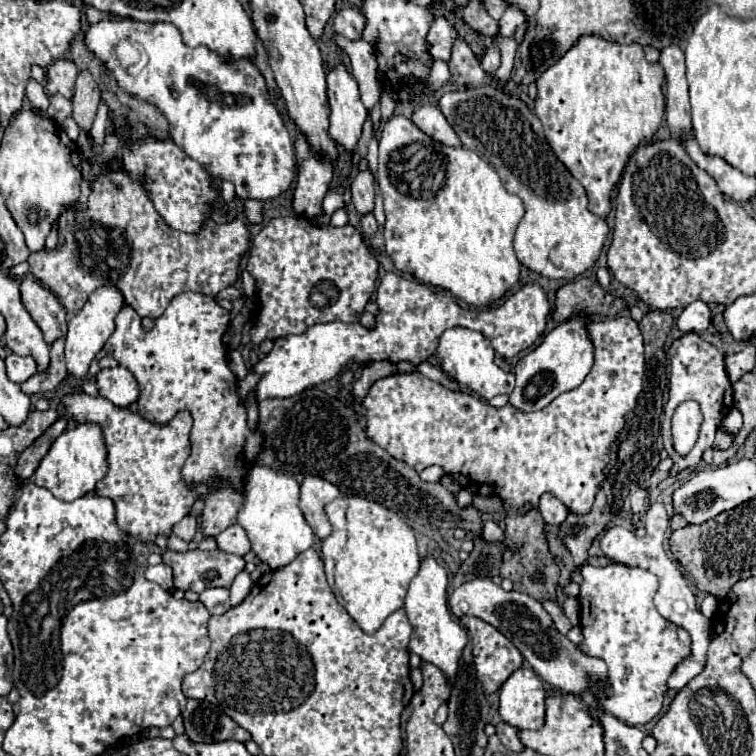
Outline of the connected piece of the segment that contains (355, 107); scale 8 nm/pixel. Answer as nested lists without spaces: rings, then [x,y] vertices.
[[[336,66],[328,72],[328,104],[330,104],[330,138],[342,148],[342,152],[354,154],[362,126],[368,118],[368,110],[360,102],[358,84],[346,72],[346,66]]]

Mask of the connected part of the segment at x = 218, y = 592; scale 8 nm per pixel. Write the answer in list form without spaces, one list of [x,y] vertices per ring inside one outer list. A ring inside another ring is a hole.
[[[206,588],[200,594],[200,602],[210,610],[210,614],[224,614],[230,608],[230,590],[228,588]]]

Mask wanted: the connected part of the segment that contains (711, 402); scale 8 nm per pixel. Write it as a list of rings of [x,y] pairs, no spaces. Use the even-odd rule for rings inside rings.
[[[688,332],[684,334],[682,338],[674,340],[674,344],[670,346],[670,398],[664,406],[664,424],[662,424],[662,438],[664,438],[664,448],[668,452],[668,456],[674,460],[674,466],[670,470],[670,476],[678,476],[680,472],[684,472],[686,468],[692,468],[692,466],[698,466],[702,462],[702,454],[712,446],[714,442],[714,436],[716,436],[716,430],[720,428],[722,420],[726,418],[726,414],[732,410],[734,406],[734,400],[732,400],[732,382],[726,374],[726,366],[724,366],[724,352],[720,348],[716,348],[714,344],[706,342],[702,336],[698,336],[696,332]],[[684,400],[696,400],[704,412],[704,422],[702,422],[702,428],[700,428],[700,438],[696,442],[696,446],[692,448],[690,454],[682,456],[676,454],[672,450],[672,440],[670,440],[670,418],[674,414],[674,408],[684,402]]]

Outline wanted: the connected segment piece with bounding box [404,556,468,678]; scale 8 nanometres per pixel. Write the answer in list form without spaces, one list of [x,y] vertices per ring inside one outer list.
[[[426,556],[420,562],[420,570],[410,582],[408,596],[406,596],[406,614],[412,624],[412,638],[408,644],[408,650],[418,654],[424,662],[436,664],[448,678],[454,678],[458,668],[458,658],[462,656],[462,650],[468,642],[466,628],[460,622],[454,622],[452,612],[448,610],[448,574],[446,570],[436,562],[434,556]]]

